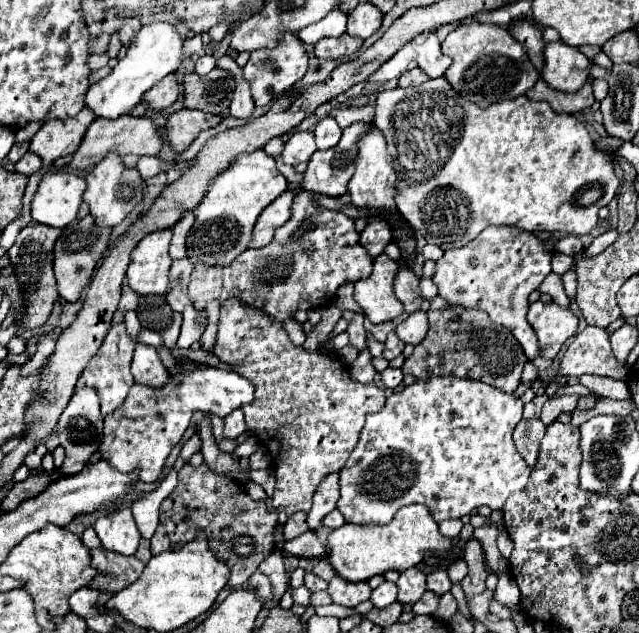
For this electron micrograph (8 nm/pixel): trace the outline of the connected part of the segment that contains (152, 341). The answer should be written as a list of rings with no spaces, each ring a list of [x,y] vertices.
[[[142,329],[140,331],[140,337],[138,337],[138,343],[144,343],[144,345],[152,345],[152,347],[162,347],[162,337],[156,333],[156,331],[150,331],[150,329]]]

